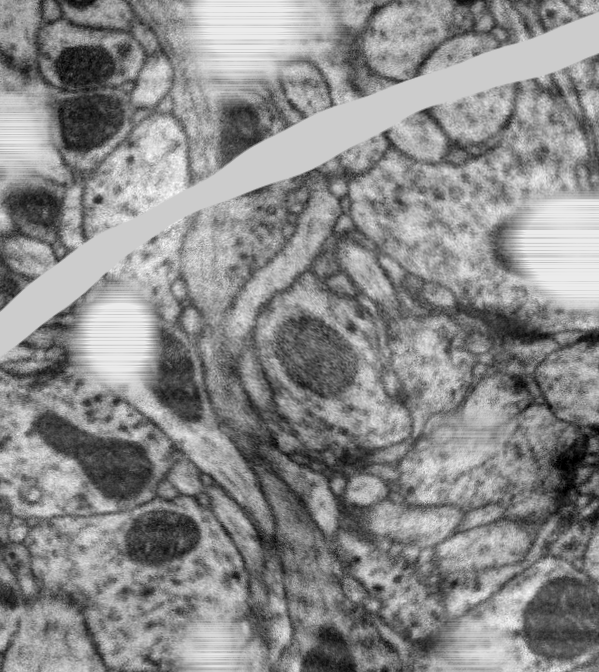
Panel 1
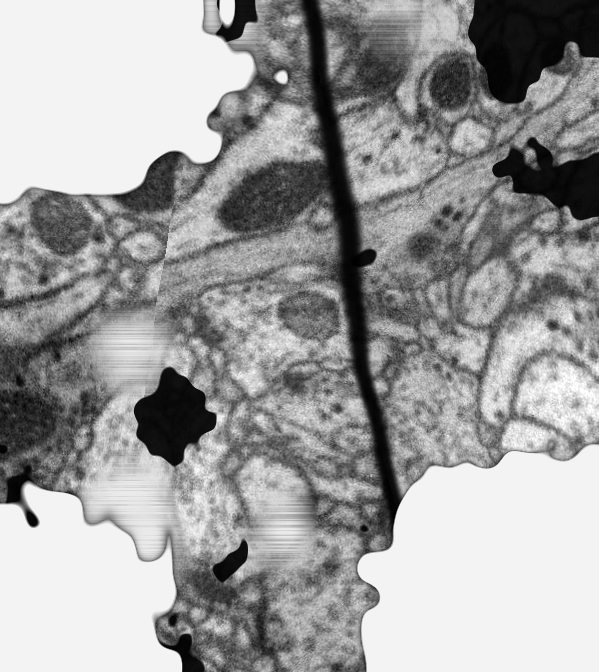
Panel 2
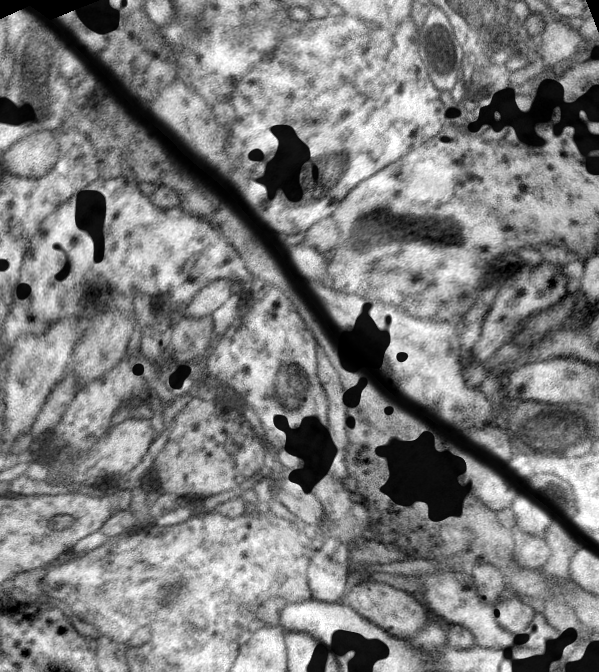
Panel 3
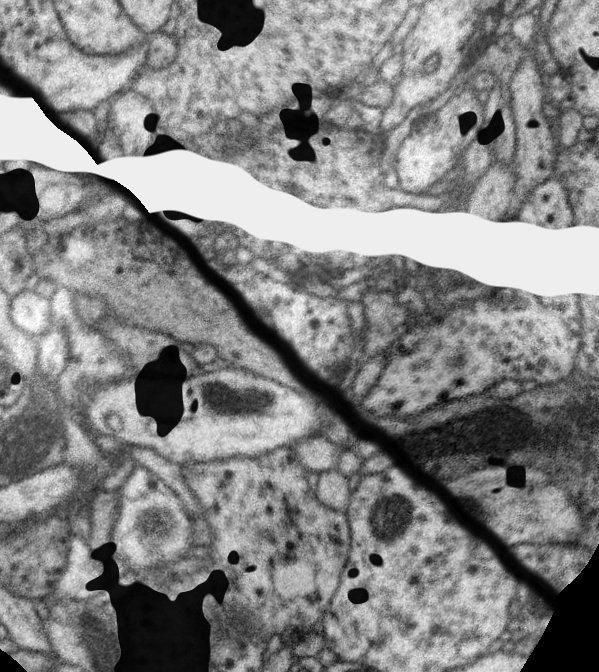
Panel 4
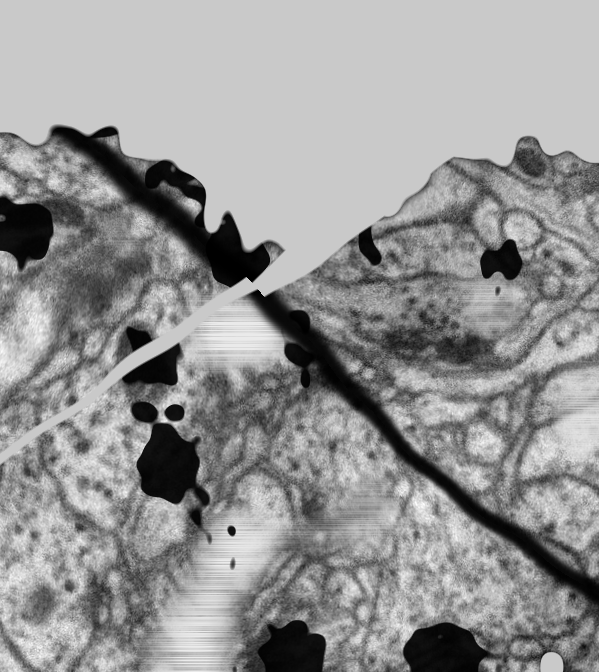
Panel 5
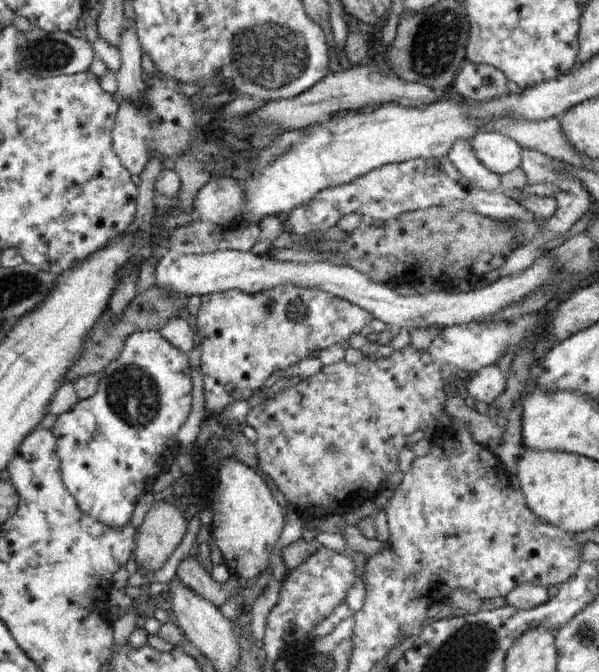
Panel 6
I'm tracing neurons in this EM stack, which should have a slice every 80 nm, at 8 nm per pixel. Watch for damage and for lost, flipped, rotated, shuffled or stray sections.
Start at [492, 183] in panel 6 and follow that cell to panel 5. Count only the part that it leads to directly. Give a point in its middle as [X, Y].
[486, 215]

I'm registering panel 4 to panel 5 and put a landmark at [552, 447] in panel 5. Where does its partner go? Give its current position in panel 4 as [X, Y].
[83, 85]

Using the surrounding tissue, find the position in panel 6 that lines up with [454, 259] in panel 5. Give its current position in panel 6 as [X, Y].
[437, 190]

